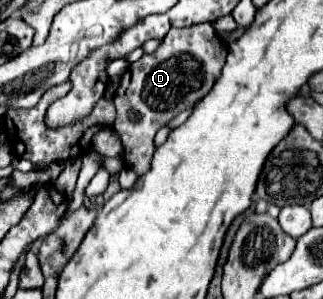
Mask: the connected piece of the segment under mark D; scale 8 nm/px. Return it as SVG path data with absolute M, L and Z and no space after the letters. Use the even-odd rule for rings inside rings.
M194 24L190 28L172 28L158 50L144 54L138 62L130 64L122 76L122 84L116 90L116 122L114 130L118 132L124 144L124 162L138 176L150 168L154 154L154 134L166 126L176 114L186 108L192 108L200 98L210 92L226 60L226 44L220 42L212 24ZM136 108L140 118L136 124L128 120L128 110Z

